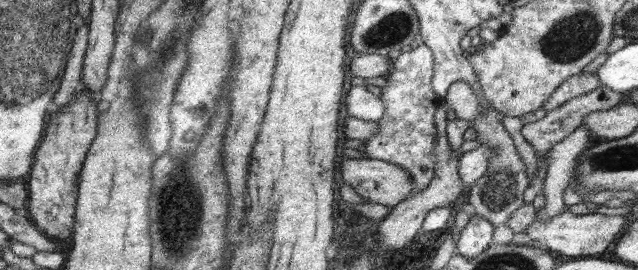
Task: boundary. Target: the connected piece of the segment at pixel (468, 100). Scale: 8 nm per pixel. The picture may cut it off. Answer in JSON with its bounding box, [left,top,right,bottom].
[443,80,485,122]

